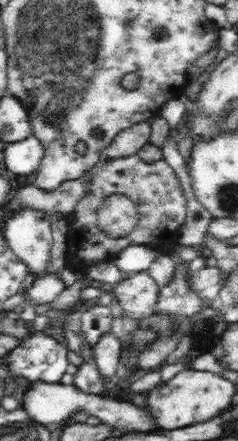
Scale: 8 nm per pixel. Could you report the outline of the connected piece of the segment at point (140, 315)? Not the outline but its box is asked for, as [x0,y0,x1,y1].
[101,271,160,322]

